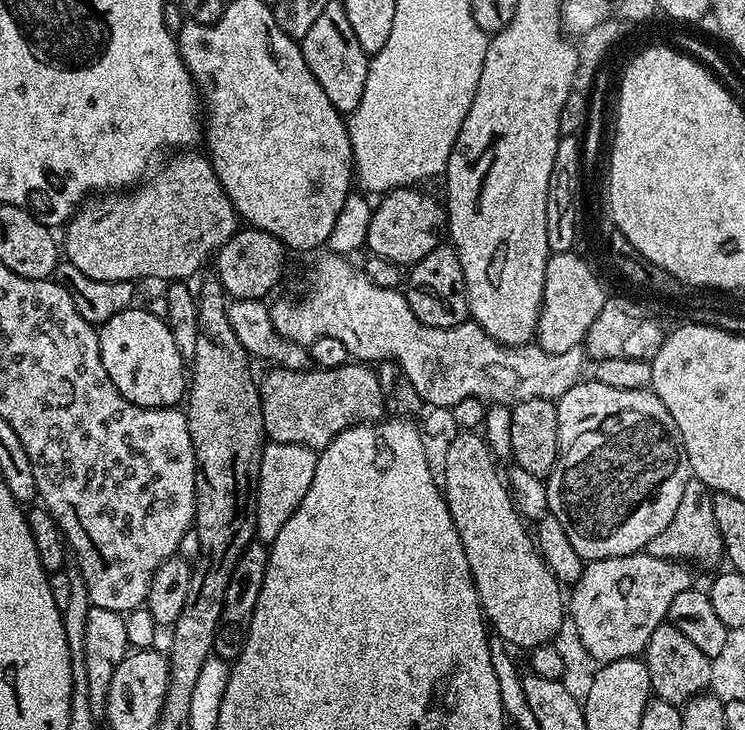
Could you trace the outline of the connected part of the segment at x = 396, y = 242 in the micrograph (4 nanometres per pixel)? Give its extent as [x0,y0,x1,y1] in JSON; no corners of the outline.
[366,186,446,266]

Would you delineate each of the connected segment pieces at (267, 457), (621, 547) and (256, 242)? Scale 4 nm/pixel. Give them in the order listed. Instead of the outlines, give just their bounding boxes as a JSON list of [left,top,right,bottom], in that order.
[[256,443,317,542],[546,378,693,562],[214,226,285,300]]

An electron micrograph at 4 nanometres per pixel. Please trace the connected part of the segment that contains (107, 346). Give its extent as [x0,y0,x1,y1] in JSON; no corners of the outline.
[98,306,186,408]

